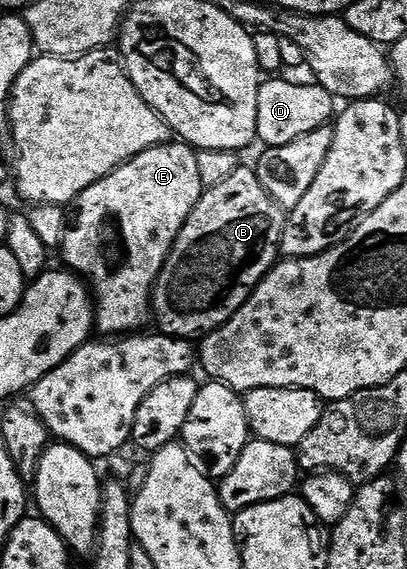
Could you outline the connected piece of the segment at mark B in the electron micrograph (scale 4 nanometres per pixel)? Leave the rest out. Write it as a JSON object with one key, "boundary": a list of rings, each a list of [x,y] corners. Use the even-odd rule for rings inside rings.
{"boundary":[[[240,167],[217,187],[206,190],[193,207],[189,219],[181,227],[155,281],[151,294],[153,321],[159,324],[158,332],[169,337],[199,339],[220,329],[244,305],[257,285],[275,268],[281,254],[279,244],[287,225],[285,210],[261,187],[254,168]]]}

